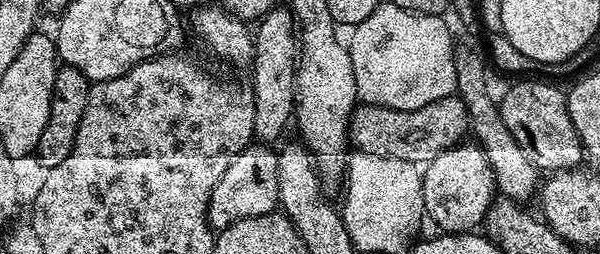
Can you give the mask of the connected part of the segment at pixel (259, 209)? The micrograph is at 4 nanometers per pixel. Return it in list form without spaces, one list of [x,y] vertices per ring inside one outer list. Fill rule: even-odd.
[[[271,144],[246,146],[240,154],[229,160],[229,168],[225,168],[221,180],[217,180],[213,188],[207,209],[207,221],[211,223],[211,229],[218,232],[241,218],[276,213],[280,209],[280,188],[279,150]]]

